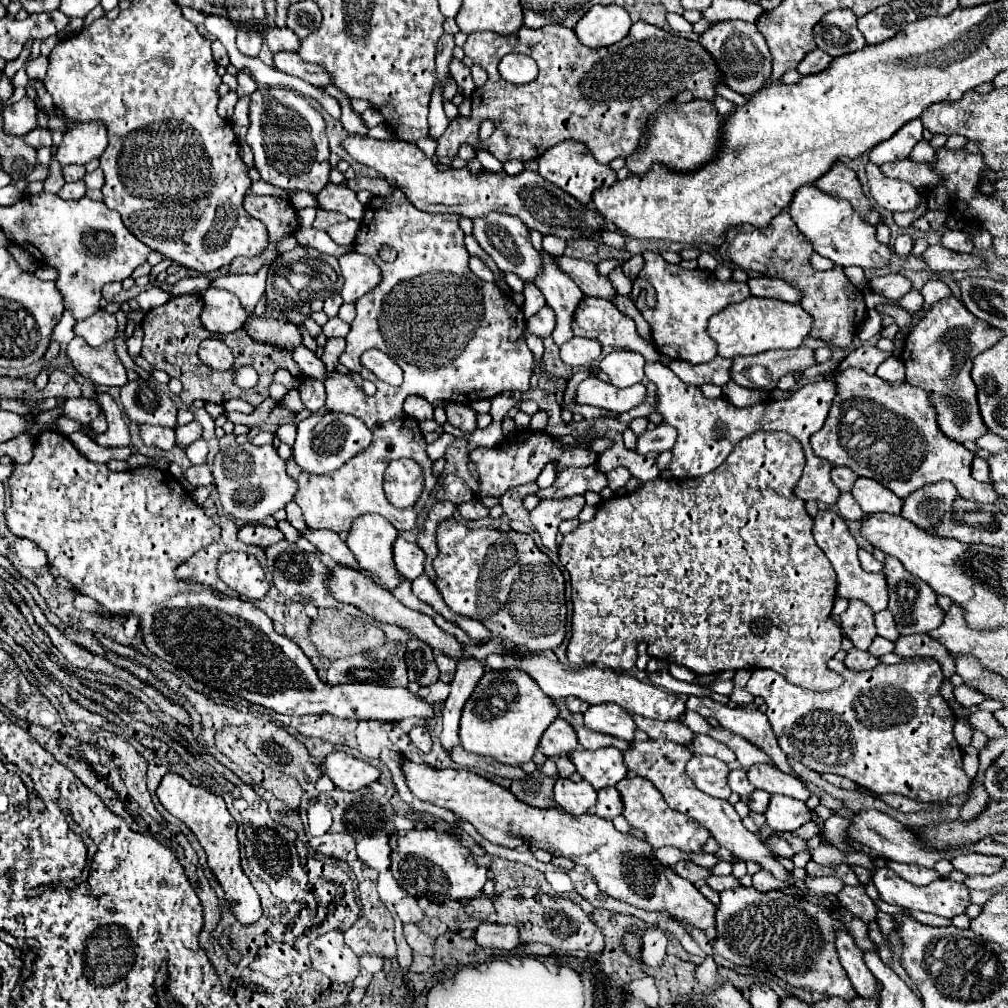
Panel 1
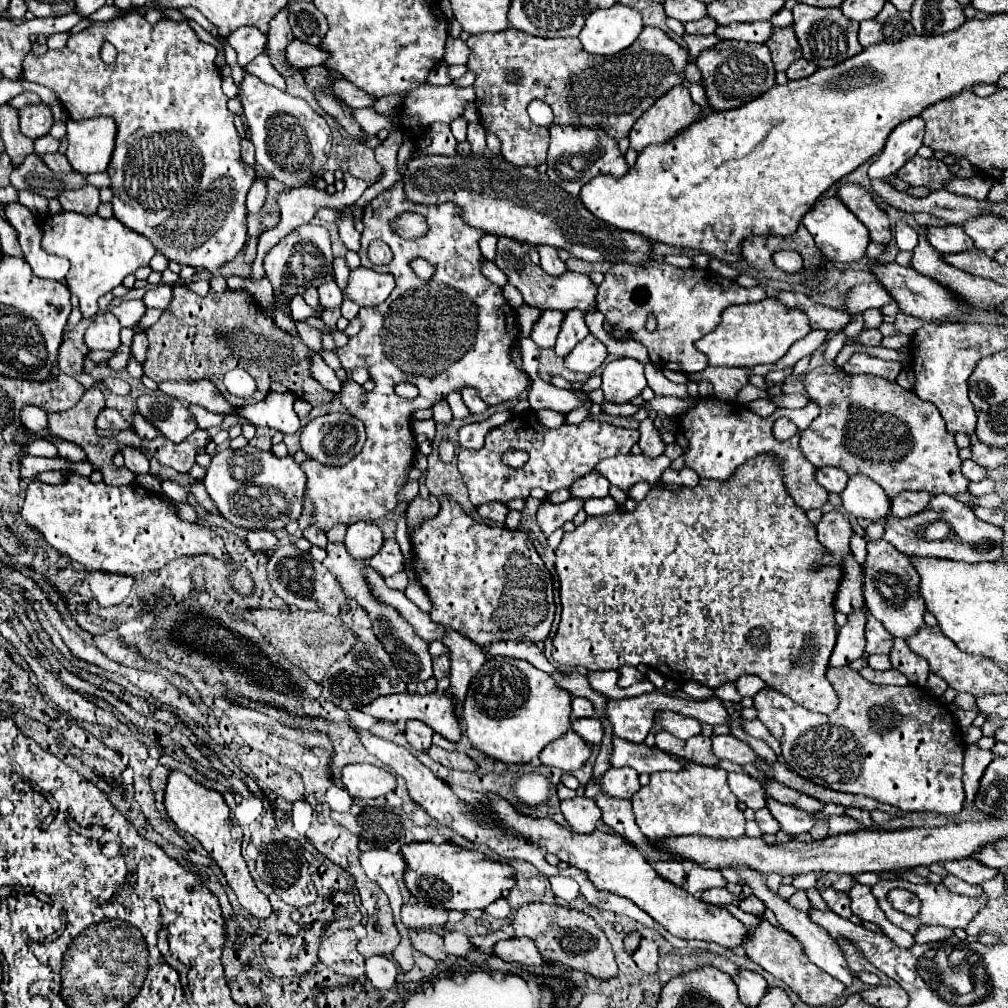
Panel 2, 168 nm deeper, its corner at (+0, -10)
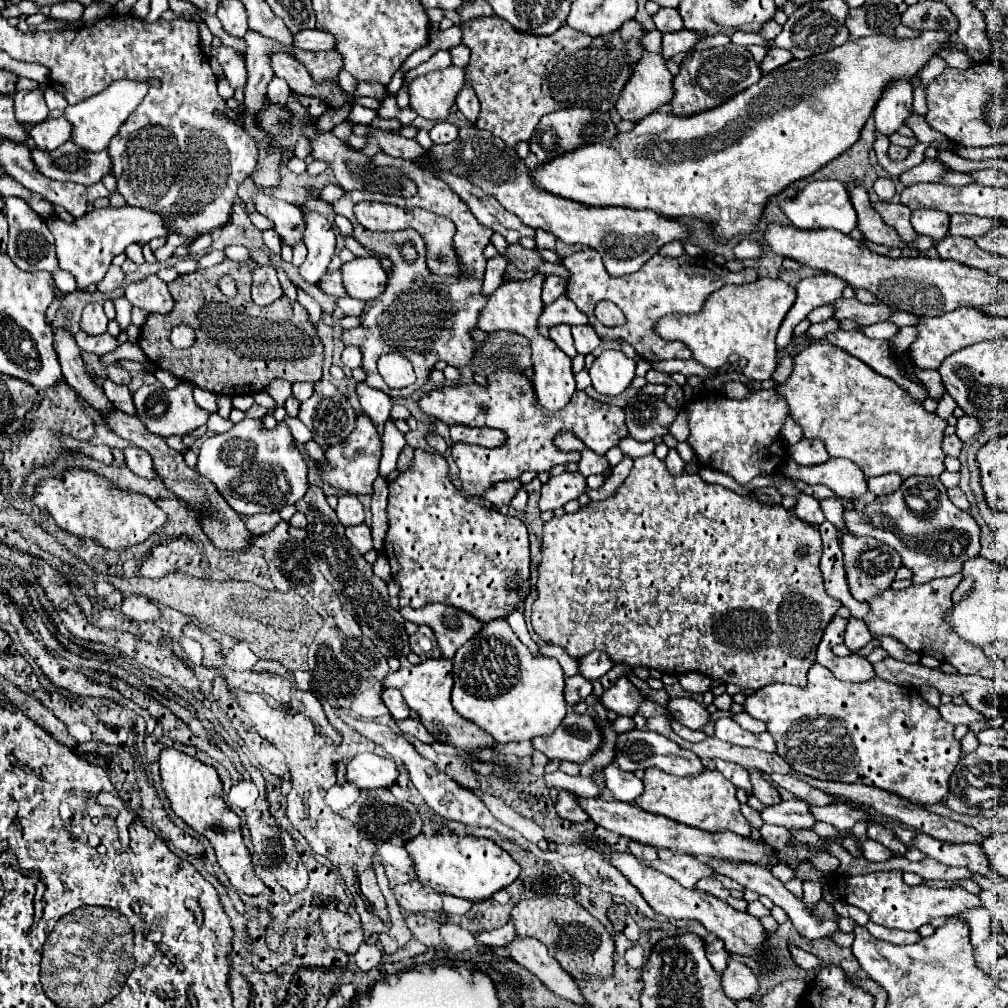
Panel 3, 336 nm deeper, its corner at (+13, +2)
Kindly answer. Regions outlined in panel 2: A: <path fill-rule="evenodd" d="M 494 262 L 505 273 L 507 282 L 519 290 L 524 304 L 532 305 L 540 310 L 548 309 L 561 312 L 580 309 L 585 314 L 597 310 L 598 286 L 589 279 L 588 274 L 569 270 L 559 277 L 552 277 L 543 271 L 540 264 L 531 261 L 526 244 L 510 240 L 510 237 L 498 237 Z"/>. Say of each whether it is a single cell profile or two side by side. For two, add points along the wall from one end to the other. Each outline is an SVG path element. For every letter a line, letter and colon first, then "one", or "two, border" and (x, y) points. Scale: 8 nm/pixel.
A: one

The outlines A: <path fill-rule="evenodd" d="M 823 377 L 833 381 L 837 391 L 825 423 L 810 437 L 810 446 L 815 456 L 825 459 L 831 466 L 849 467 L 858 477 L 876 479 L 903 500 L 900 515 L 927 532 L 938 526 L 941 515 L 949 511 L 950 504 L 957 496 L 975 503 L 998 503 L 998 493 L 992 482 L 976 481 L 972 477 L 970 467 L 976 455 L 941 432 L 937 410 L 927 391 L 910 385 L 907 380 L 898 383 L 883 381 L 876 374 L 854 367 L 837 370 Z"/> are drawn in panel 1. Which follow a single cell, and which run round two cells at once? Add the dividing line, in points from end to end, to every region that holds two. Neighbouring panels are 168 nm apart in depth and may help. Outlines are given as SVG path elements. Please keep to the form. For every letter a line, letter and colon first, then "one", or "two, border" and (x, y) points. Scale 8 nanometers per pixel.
A: two, border (958, 495), (950, 482), (937, 480), (923, 484), (910, 492), (903, 500)

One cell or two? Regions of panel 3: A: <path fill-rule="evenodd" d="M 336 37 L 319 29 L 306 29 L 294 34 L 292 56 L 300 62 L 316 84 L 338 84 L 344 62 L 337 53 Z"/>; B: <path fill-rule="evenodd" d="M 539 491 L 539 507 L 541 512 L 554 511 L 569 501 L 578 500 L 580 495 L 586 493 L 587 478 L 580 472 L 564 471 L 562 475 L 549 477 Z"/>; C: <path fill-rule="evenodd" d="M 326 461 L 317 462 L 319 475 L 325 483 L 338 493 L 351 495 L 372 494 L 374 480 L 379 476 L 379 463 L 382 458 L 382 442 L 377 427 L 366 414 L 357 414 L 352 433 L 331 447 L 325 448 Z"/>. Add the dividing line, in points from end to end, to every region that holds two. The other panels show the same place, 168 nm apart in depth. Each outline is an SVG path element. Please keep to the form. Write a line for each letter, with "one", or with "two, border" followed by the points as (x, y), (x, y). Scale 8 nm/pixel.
A: two, border (293, 48), (298, 47), (306, 50), (334, 49)
B: one
C: one

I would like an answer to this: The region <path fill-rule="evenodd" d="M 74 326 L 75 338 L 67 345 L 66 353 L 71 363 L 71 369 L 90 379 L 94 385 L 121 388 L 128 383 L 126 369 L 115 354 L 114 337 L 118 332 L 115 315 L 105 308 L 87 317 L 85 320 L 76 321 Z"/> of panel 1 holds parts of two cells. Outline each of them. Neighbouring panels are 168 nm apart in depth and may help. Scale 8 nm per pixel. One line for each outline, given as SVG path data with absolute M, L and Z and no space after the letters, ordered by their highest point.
M105 308L87 317L85 320L76 321L74 326L75 336L82 337L90 347L100 347L116 337L118 332L115 315Z
M76 336L66 349L71 369L90 379L94 385L121 388L128 383L126 369L115 354L114 341L100 347L90 347Z

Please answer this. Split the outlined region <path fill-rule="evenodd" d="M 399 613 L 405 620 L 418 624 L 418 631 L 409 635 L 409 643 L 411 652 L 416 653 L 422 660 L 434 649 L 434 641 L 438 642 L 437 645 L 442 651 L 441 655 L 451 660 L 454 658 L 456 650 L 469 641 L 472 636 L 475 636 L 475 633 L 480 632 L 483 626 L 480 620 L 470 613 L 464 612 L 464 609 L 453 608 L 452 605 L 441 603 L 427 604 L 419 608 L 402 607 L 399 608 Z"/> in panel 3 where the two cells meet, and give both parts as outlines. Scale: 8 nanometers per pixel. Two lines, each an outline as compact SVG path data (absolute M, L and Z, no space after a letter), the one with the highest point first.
M441 603L419 608L402 607L399 613L407 621L429 625L435 633L441 655L450 660L454 658L456 650L480 632L483 626L480 620L464 612L464 609Z
M418 624L418 631L409 635L411 652L416 653L422 660L434 649L434 641L437 639L433 629L425 624Z

